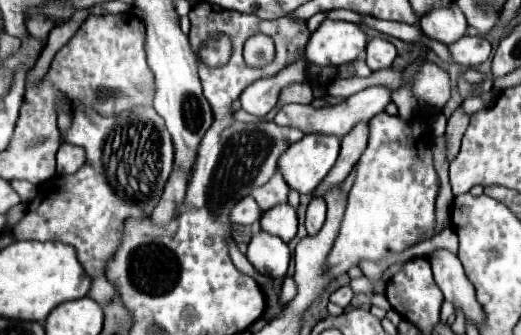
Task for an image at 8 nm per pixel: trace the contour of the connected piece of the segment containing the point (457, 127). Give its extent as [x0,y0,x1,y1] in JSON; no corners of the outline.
[445,110,469,162]

